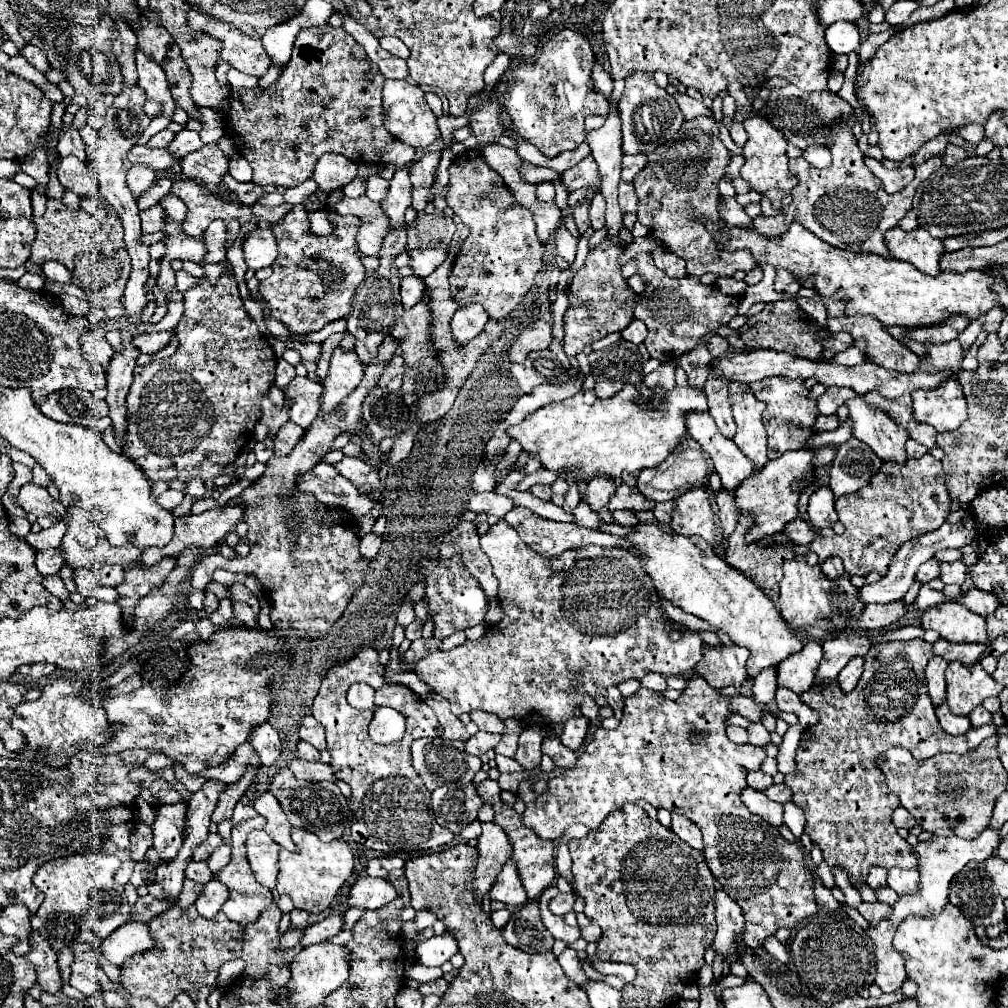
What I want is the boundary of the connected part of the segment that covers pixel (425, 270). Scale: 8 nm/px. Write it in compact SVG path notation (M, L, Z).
M414 249L408 251L410 255L410 263L408 267L414 271L416 277L428 277L438 263L442 263L446 259L446 251L444 249Z

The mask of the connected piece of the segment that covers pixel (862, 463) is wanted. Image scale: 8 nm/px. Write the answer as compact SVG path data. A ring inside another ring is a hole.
M850 439L838 447L838 455L830 467L828 487L832 489L834 497L856 493L870 483L880 465L882 461L870 447L866 447L866 443Z

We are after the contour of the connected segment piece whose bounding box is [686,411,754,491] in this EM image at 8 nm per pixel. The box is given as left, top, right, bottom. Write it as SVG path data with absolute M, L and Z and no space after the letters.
M708 411L686 415L686 429L700 443L700 447L708 451L724 489L734 491L744 479L752 475L752 461L736 447L732 439L726 439L718 431Z

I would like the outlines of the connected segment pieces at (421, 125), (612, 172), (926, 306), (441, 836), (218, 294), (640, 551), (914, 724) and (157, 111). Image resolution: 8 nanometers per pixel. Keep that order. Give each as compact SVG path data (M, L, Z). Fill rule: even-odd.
M386 79L382 93L384 93L384 127L392 137L398 137L400 141L416 149L424 149L440 137L436 115L432 113L430 105L424 99L424 91L418 85L410 85L408 81L398 79Z
M612 109L608 113L606 123L586 133L586 143L592 149L592 157L598 163L600 175L602 175L602 187L600 193L606 199L606 229L608 239L612 243L620 243L618 233L622 229L622 209L618 207L618 183L620 183L620 163L622 163L622 149L620 149L620 119L618 111Z
M694 217L696 223L702 223L708 233L714 237L718 249L740 251L748 249L758 263L770 263L776 271L786 269L792 273L794 281L802 283L802 279L810 277L814 281L814 291L820 297L832 297L838 289L846 295L846 315L872 315L882 325L902 325L902 327L938 327L946 323L952 315L966 315L968 319L980 319L992 307L1002 307L992 293L994 277L968 269L966 273L950 273L944 271L936 277L930 277L918 271L912 263L898 259L882 259L874 253L854 253L836 249L822 239L818 239L812 231L804 229L800 223L792 223L790 229L782 237L768 237L754 229L734 227L722 221L722 227L716 227L710 219Z
M362 647L350 659L338 661L326 671L318 695L314 697L312 717L318 719L326 729L326 749L332 755L330 765L334 775L352 787L352 839L356 843L388 855L412 855L444 847L454 839L452 831L436 823L434 813L430 811L430 791L414 775L410 765L412 741L420 737L438 737L442 735L442 727L422 697L418 697L412 689L384 677L384 667L380 665L378 651L374 647ZM356 681L364 681L374 687L376 707L388 706L406 716L406 733L400 741L378 745L370 739L368 725L374 711L354 709L346 701L346 691Z
M230 273L220 275L216 287L204 277L198 287L184 293L184 315L176 327L176 335L180 345L172 357L158 363L136 365L134 369L134 383L130 385L126 399L128 429L122 453L136 461L150 481L178 479L186 483L196 477L214 479L224 471L224 467L234 463L252 441L254 425L262 417L262 397L270 383L274 383L276 355L258 325L246 313L238 293L238 283Z
M638 525L634 533L626 535L636 545L632 551L652 577L658 595L672 601L686 613L692 613L712 627L724 631L736 645L750 649L752 661L746 663L750 677L756 677L762 669L774 667L790 655L798 653L804 643L784 623L774 603L764 591L740 571L726 565L712 547L698 535L682 537L662 533L658 525Z
M910 639L910 641L890 641L890 643L878 643L870 647L870 651L864 655L864 673L852 693L842 693L838 683L830 683L828 687L812 687L800 699L810 705L814 711L818 711L820 721L814 727L808 727L804 731L804 737L796 749L796 771L784 777L784 783L792 789L792 801L806 813L806 829L804 833L822 849L822 857L828 863L830 869L840 867L848 873L850 885L860 887L864 885L868 871L872 865L880 865L884 869L892 867L904 867L904 869L918 869L918 859L914 855L914 849L902 839L892 825L892 813L896 807L900 807L898 797L886 787L886 777L876 765L876 757L882 755L890 747L904 747L912 753L914 759L928 759L938 753L958 753L964 755L978 747L986 737L996 735L996 725L984 725L978 729L970 729L966 735L954 737L946 735L936 719L934 705L930 701L930 695L926 691L926 663L930 657L942 657L946 661L960 661L966 667L974 665L980 655L984 653L986 645L980 643L950 643L944 639L938 639L934 647L926 643L924 639Z
M140 49L136 51L136 65L138 65L138 75L140 75L138 85L146 91L146 97L148 97L146 105L144 105L146 115L150 119L160 117L160 115L172 117L176 103L170 95L168 81L166 81L162 67L158 67L158 63L154 63L146 55L142 55Z

